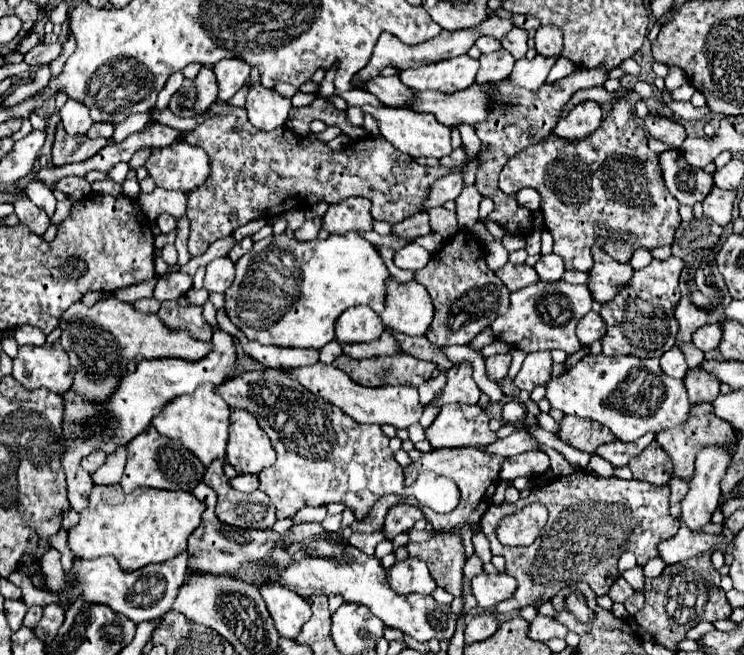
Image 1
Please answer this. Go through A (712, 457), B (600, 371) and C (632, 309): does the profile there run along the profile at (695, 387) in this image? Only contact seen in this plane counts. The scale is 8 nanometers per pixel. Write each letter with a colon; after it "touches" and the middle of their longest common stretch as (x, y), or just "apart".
A: apart
B: touches (687, 393)
C: apart

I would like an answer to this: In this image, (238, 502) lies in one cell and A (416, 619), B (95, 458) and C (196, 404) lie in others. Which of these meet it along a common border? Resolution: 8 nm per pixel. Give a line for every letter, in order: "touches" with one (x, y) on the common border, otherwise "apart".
A: touches (241, 527)
B: apart
C: touches (215, 461)

